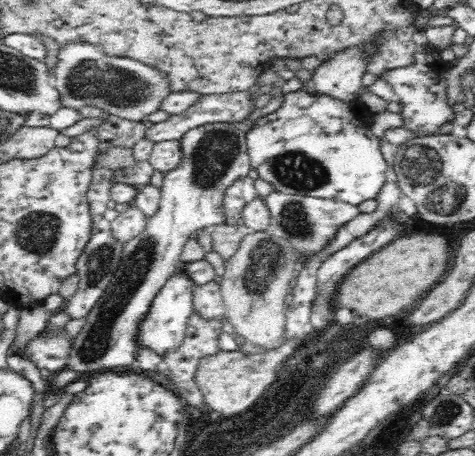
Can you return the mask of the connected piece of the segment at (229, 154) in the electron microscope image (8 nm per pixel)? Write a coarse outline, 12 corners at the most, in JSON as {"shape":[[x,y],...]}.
{"shape":[[246,132],[180,138],[144,230],[74,338],[79,378],[137,363],[139,330],[192,234],[226,224]]}

